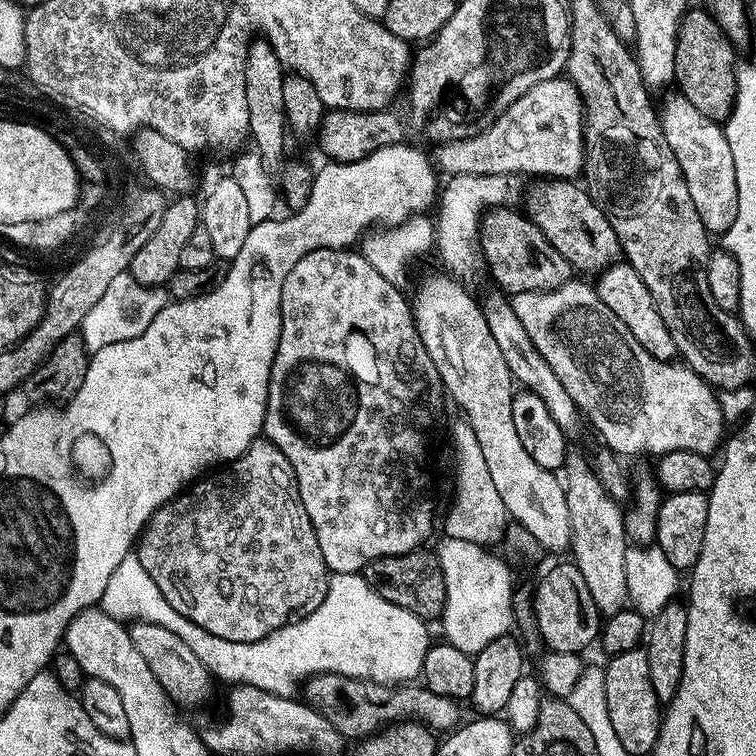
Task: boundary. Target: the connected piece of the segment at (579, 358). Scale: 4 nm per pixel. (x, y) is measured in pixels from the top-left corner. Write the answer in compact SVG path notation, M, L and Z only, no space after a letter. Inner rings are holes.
M573 278L549 292L517 292L511 297L512 312L538 350L540 357L554 370L558 382L574 398L581 417L592 423L592 428L604 439L603 447L617 457L636 456L639 452L653 452L659 458L665 452L690 450L712 454L725 439L726 421L720 397L712 385L683 362L669 362L654 358L622 326L618 314L598 298L591 283L579 284Z

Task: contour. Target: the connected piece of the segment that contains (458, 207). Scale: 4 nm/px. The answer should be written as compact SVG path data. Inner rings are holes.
M448 176L446 182L448 185L443 185L442 191L438 196L438 209L440 208L440 213L434 216L435 223L435 251L440 251L440 260L444 263L443 271L445 273L451 274L453 277L462 278L460 276L468 276L472 271L476 268L476 260L478 264L478 237L480 235L480 221L485 212L499 208L501 206L507 205L509 203L508 200L508 183L510 183L509 177L506 176Z

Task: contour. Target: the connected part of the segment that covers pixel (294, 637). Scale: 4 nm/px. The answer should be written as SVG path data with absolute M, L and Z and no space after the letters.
M129 554L126 558L122 558L122 562L118 562L118 570L114 570L114 574L110 574L110 582L106 582L106 590L102 594L99 607L103 608L106 614L110 614L115 620L121 622L139 622L142 624L157 624L158 626L166 626L166 630L174 630L174 634L178 634L178 638L182 638L182 642L186 642L186 646L190 646L190 650L202 662L202 666L206 666L206 670L212 673L217 681L225 680L228 686L237 684L245 684L246 686L254 686L258 690L266 690L275 696L295 697L298 692L297 685L308 679L310 676L317 676L323 672L330 674L338 674L339 676L349 676L355 680L372 680L376 684L385 686L404 686L421 675L424 670L424 659L426 658L426 650L430 646L428 640L428 628L421 617L416 616L410 610L402 610L402 606L394 606L394 602L386 602L386 598L382 598L369 586L360 572L333 572L328 578L328 589L326 590L326 598L322 598L322 606L318 606L318 610L314 610L303 620L295 621L286 626L282 626L278 630L274 630L266 638L262 638L258 642L230 642L226 638L218 638L214 634L210 634L206 630L202 630L198 625L187 620L182 614L178 614L174 610L174 606L170 606L170 602L166 602L166 598L162 598L162 590L158 590L158 586L154 586L154 578L150 578L150 574L146 574L146 570L142 570L142 562L135 554Z

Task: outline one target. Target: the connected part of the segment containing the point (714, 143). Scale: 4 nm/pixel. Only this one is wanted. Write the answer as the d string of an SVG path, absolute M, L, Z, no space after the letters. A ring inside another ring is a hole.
M673 94L659 109L660 129L678 158L683 170L694 210L702 218L702 226L710 234L723 234L730 230L734 218L738 218L738 182L734 178L734 158L730 155L730 142L726 142L723 127L710 119L698 106L690 106L684 96Z

